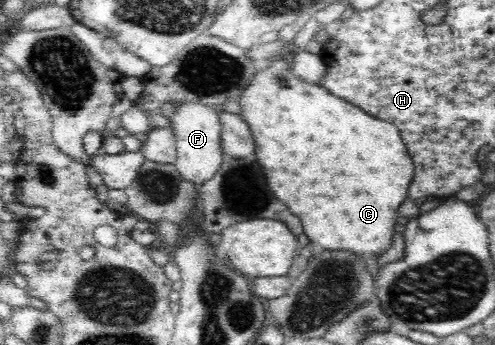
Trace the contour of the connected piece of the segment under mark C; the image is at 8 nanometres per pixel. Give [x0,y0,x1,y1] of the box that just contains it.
[238,56,415,259]

